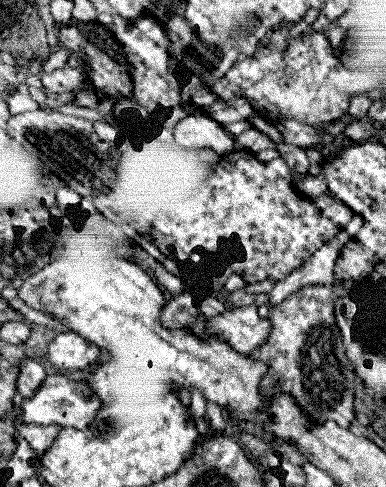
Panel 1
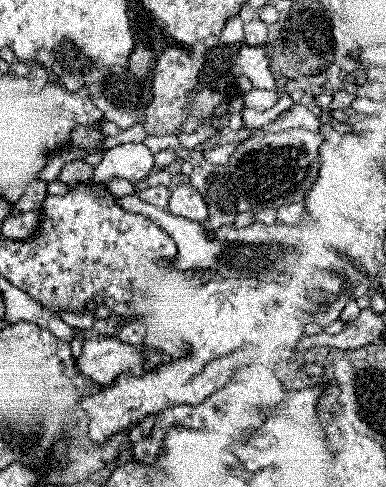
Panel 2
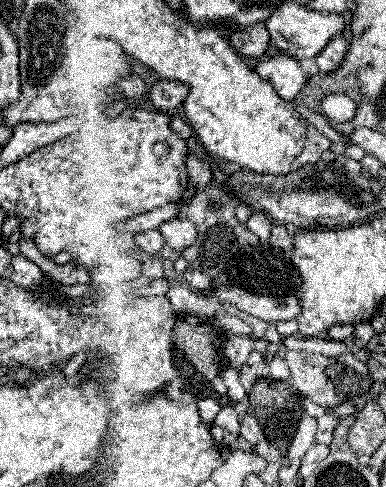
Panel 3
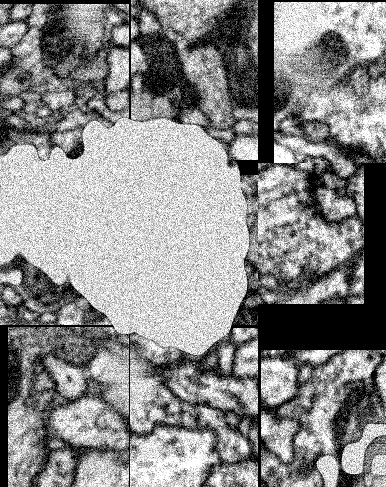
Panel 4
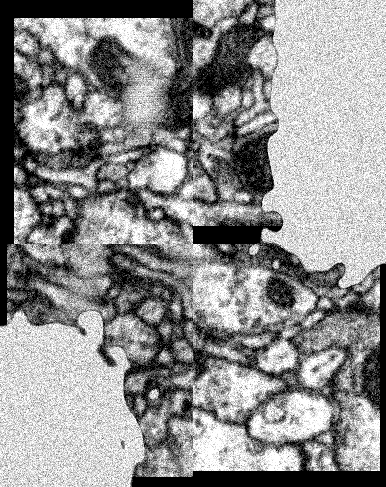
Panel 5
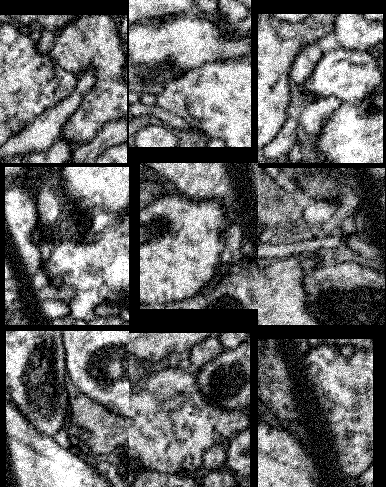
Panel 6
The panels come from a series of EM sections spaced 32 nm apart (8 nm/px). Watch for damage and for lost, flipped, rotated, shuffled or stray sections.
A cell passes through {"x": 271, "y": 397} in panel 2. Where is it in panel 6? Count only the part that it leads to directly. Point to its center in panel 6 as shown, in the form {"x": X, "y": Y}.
{"x": 354, "y": 32}

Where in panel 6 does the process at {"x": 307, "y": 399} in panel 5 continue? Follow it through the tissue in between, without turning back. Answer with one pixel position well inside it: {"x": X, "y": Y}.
{"x": 346, "y": 74}

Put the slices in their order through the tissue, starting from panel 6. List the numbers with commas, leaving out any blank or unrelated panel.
6, 3, 1, 2, 4, 5

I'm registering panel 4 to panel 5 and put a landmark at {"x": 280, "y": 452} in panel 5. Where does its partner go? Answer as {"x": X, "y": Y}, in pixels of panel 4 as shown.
{"x": 95, "y": 461}

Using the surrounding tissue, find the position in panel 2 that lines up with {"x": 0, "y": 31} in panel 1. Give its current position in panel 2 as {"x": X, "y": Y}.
{"x": 317, "y": 46}

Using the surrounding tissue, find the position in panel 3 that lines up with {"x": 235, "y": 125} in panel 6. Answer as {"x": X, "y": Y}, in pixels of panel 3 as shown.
{"x": 268, "y": 110}

